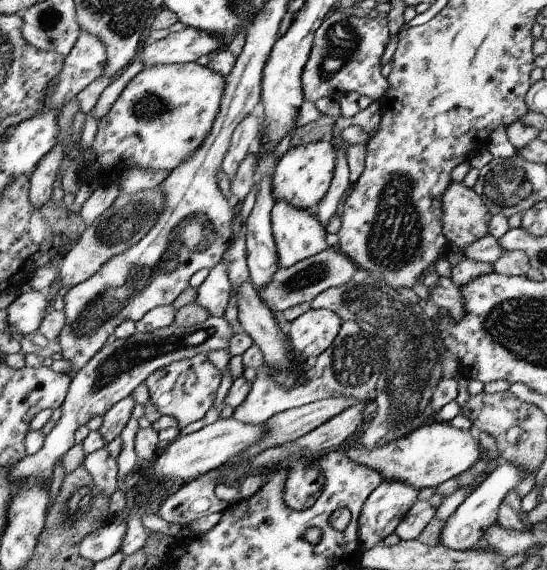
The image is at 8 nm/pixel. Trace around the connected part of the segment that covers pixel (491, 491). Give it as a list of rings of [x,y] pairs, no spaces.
[[[501,461],[500,465],[489,473],[480,485],[472,490],[467,498],[445,521],[440,531],[439,544],[451,550],[467,550],[482,541],[482,537],[498,519],[498,509],[506,494],[524,479],[520,468],[510,462]]]

